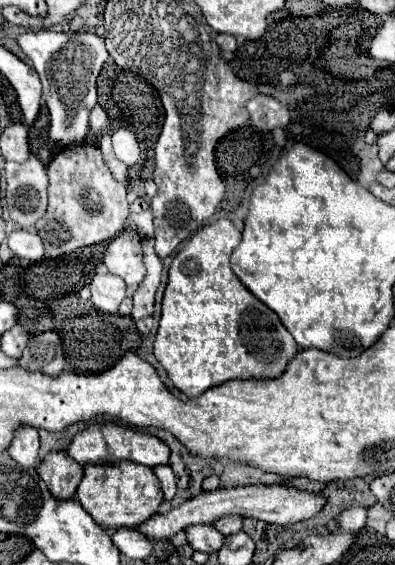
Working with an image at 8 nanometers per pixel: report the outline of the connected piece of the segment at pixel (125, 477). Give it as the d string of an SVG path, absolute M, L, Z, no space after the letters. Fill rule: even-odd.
M134 462L120 464L104 464L104 466L88 466L84 468L84 478L78 486L76 498L82 508L94 518L94 522L102 528L134 528L146 522L152 514L158 512L162 504L160 482L154 472L146 466L138 466Z

